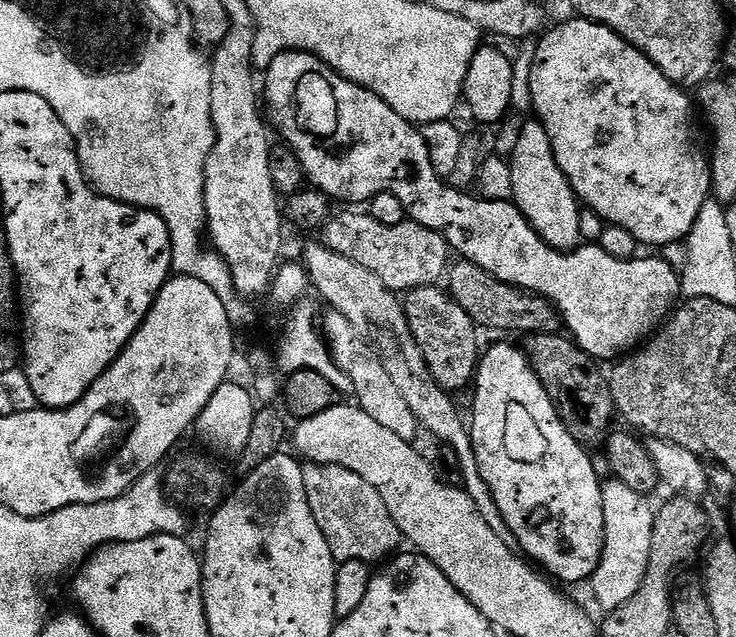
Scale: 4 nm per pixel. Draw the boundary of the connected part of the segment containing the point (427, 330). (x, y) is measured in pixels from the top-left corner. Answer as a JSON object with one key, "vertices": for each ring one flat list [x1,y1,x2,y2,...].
{"vertices":[[443,287,413,288,403,297,404,314,408,319,410,330,422,350,422,358,426,358,426,366,434,378,434,382,449,394,457,394,464,387,473,383,481,349,476,349,476,332,478,326,454,302]]}

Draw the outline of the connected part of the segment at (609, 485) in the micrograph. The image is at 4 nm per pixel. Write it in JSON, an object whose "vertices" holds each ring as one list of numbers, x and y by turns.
{"vertices":[[615,478,607,479,603,490,603,554,590,581,590,587,604,608,603,611,616,611,638,592,638,586,649,566,650,545,653,538,655,511,653,505,644,500,643,495,630,491]]}

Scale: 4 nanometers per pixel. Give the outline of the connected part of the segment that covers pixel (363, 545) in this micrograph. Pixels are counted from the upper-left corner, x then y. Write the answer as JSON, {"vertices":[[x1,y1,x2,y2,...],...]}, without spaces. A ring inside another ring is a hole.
{"vertices":[[308,462,303,469,306,498,310,502,314,522,318,522,318,530,326,534,330,554,334,554,337,565,362,562,372,566,375,560,387,561,397,551,395,548,402,544,400,531,390,518,390,510,386,510,386,502,382,502,382,494,378,494,370,482,358,478,354,470,333,464]]}

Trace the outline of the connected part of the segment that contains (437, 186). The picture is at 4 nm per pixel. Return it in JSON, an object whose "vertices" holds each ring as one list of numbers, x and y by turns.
{"vertices":[[283,52,266,69,262,96,268,99,266,116,271,127,280,131,285,145,294,150,302,162,305,177,333,201,349,200,349,205,371,202,380,192,392,192,400,197,408,214,417,212,419,224,444,233,444,241,457,257,469,260,494,278,524,292,543,296,555,305,561,321,576,345,595,360,617,359,643,343,668,317,681,295,680,276,661,258,623,260,611,257,602,247,588,242,570,252,554,250,528,225,528,220,515,203,490,201,479,195,463,196,442,182,430,162,424,133,415,124,404,121,396,108,386,106,382,98,361,84,338,75,309,52]]}

